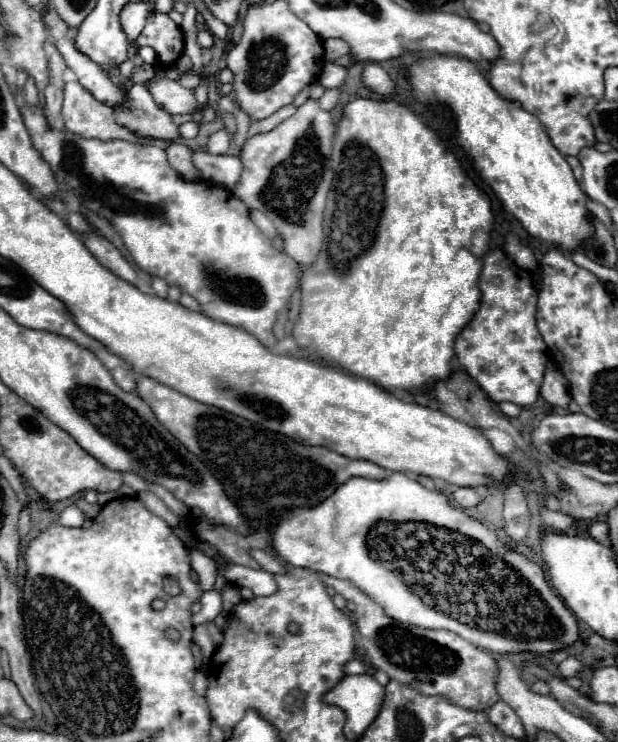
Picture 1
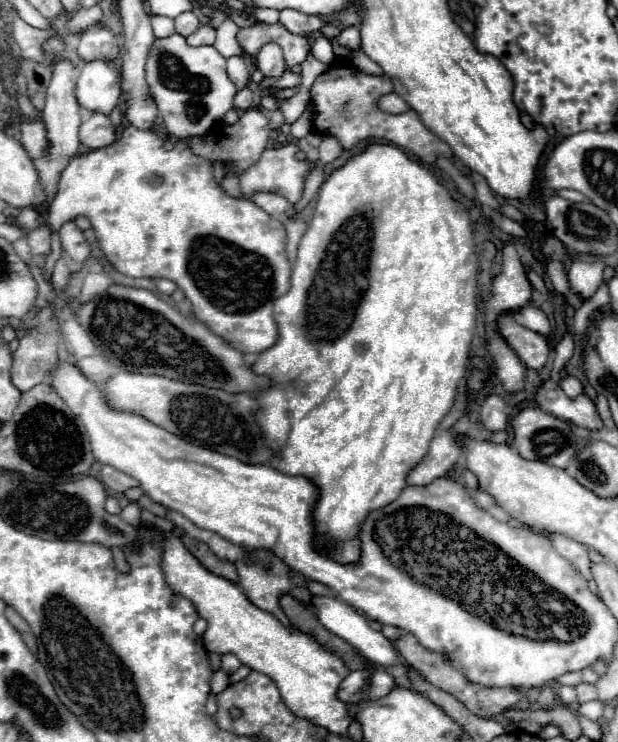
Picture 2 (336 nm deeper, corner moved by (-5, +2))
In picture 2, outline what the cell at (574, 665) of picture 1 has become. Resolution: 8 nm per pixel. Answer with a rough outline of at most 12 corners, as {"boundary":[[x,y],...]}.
{"boundary":[[578,684],[580,704],[598,698],[594,684]]}

